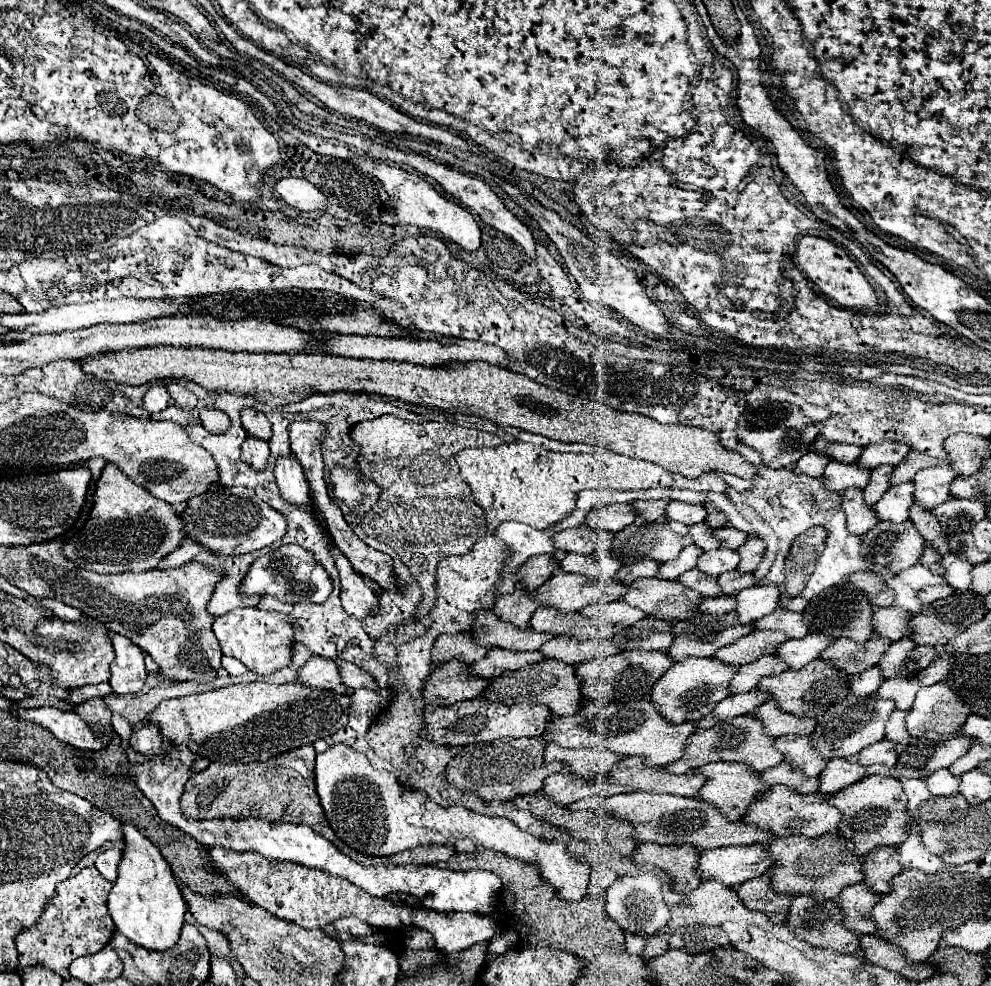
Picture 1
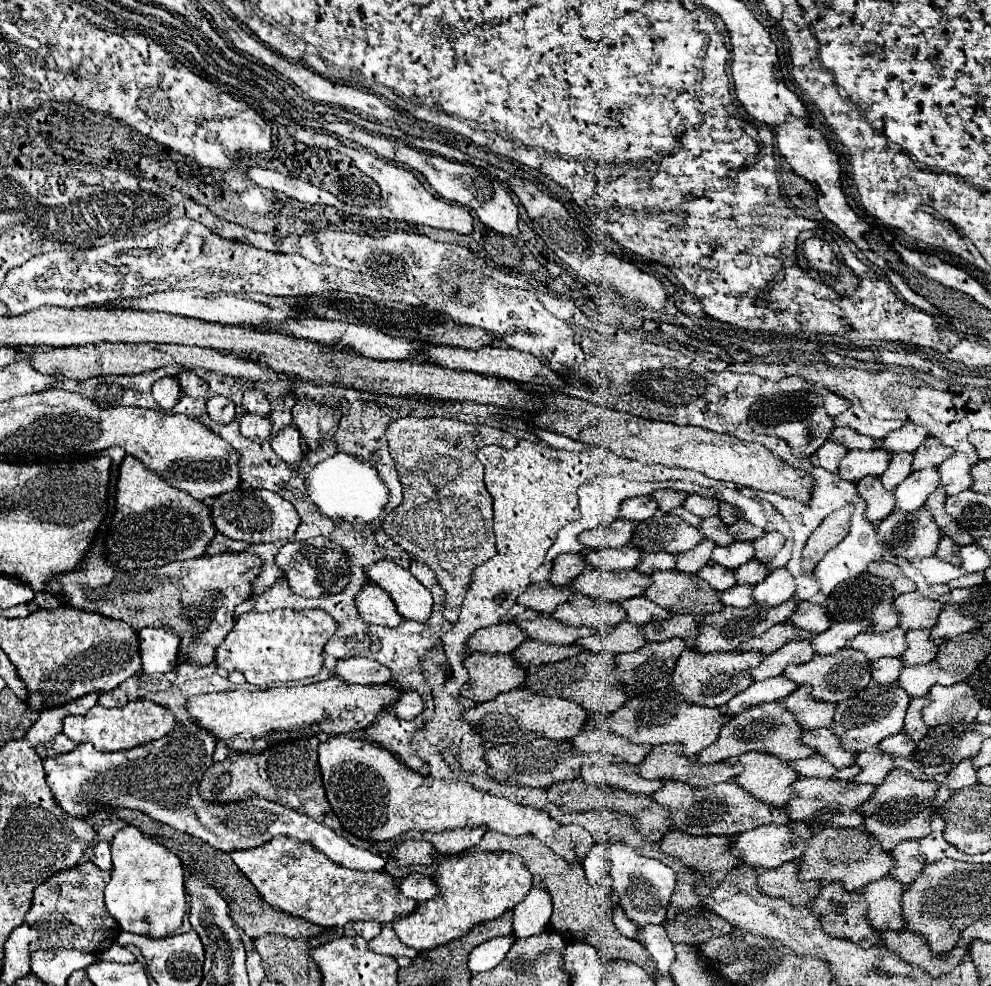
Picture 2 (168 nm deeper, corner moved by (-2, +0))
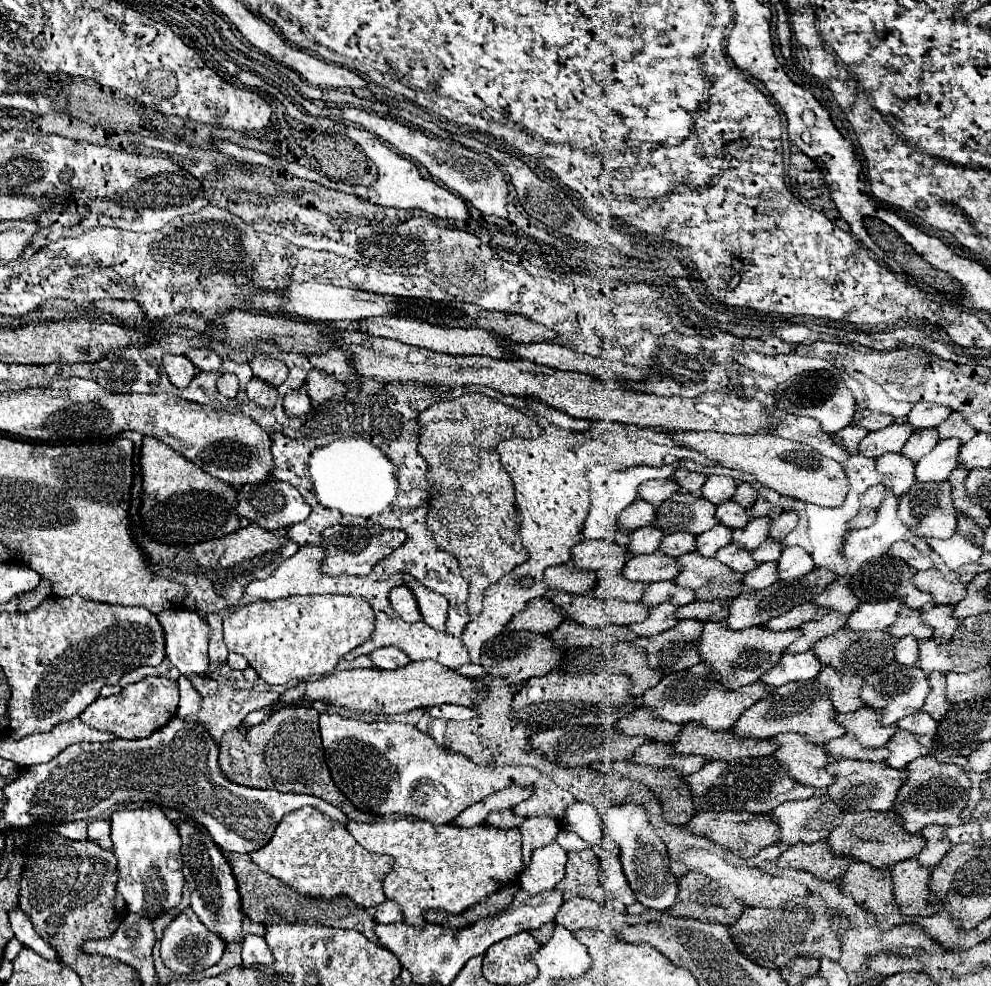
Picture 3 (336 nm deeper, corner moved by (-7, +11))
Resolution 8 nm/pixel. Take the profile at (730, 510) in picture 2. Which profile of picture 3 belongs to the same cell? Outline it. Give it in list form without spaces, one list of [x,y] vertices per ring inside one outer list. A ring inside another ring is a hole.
[[[739,483],[737,485],[737,491],[733,495],[733,501],[745,509],[749,509],[755,501],[757,501],[757,489],[749,483]]]

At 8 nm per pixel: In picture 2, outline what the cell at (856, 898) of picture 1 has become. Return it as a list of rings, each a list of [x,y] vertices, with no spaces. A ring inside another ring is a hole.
[[[884,876],[878,882],[870,882],[862,892],[870,904],[870,924],[878,930],[898,930],[904,928],[902,918],[902,894],[906,886],[894,880],[892,876]]]

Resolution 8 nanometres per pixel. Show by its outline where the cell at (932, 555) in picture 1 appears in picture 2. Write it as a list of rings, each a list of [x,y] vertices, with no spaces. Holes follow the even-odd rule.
[[[942,536],[936,554],[938,554],[940,558],[952,562],[952,564],[958,564],[958,558],[960,558],[960,546],[958,546],[954,540],[950,540],[950,536]]]

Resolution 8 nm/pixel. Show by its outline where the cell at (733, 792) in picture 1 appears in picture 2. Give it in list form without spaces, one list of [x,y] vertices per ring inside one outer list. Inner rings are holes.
[[[746,752],[726,760],[728,764],[742,764],[744,772],[734,780],[758,800],[784,808],[796,794],[792,784],[798,780],[798,772],[790,762],[780,760],[768,752]]]

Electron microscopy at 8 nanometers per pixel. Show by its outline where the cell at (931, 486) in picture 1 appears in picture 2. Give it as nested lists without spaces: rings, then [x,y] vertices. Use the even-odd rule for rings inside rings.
[[[954,454],[952,458],[948,458],[938,466],[940,486],[946,490],[948,496],[960,494],[962,490],[968,490],[972,486],[970,466],[972,464],[966,454]]]

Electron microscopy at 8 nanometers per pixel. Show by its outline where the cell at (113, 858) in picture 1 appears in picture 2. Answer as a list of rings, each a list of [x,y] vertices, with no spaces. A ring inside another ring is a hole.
[[[96,842],[94,852],[90,858],[98,868],[112,870],[112,856],[110,856],[110,844],[108,842]]]

